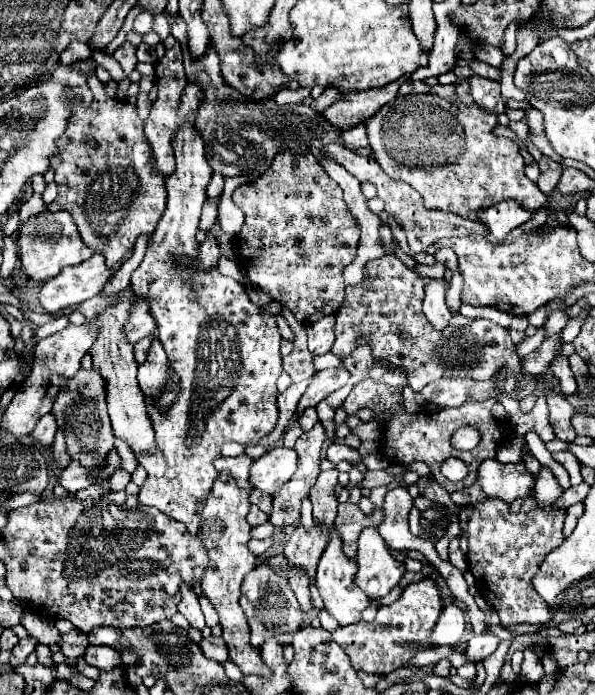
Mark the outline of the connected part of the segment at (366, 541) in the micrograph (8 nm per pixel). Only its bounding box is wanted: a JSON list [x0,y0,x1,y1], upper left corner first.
[353,527,405,599]

